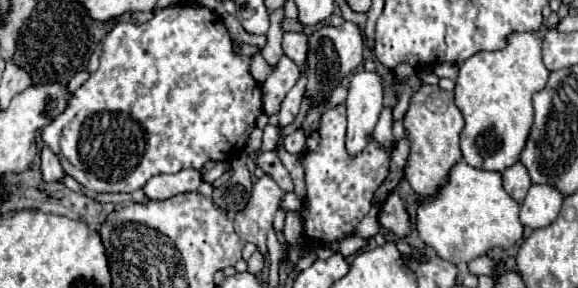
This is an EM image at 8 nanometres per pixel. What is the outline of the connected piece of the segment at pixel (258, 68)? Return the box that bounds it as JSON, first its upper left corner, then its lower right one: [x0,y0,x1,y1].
[251,54,275,82]

